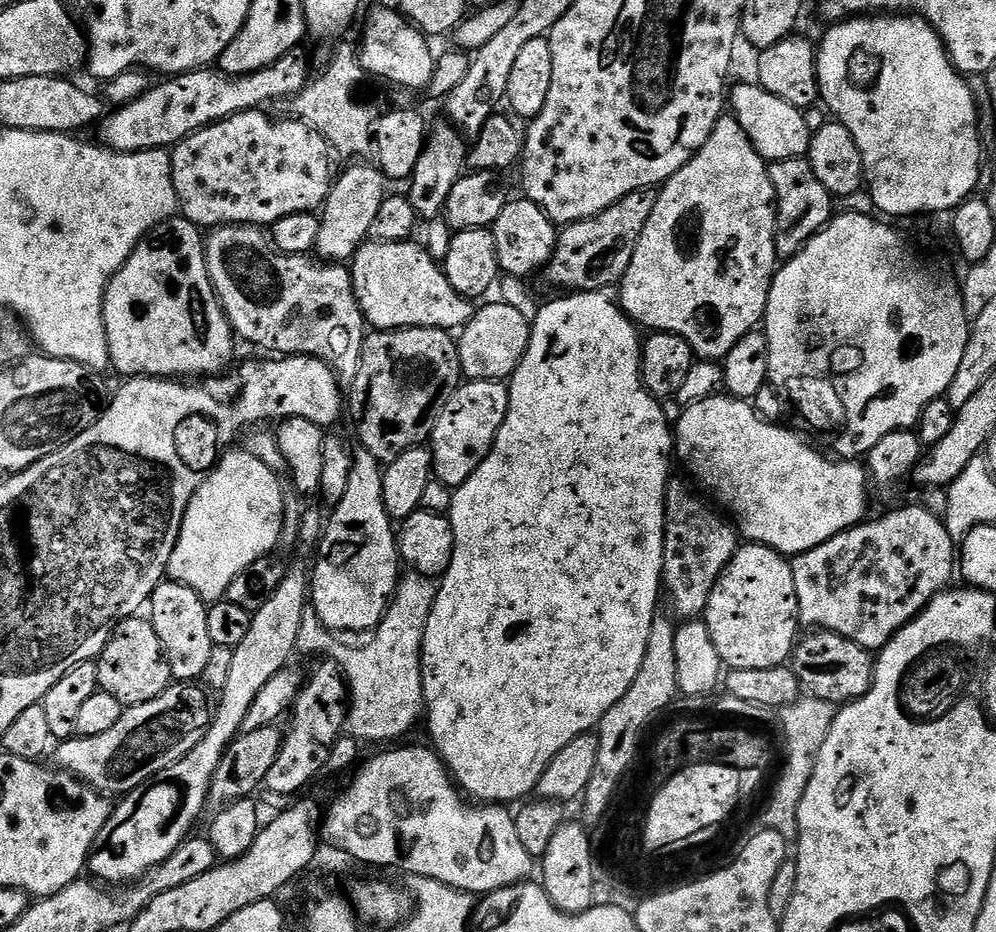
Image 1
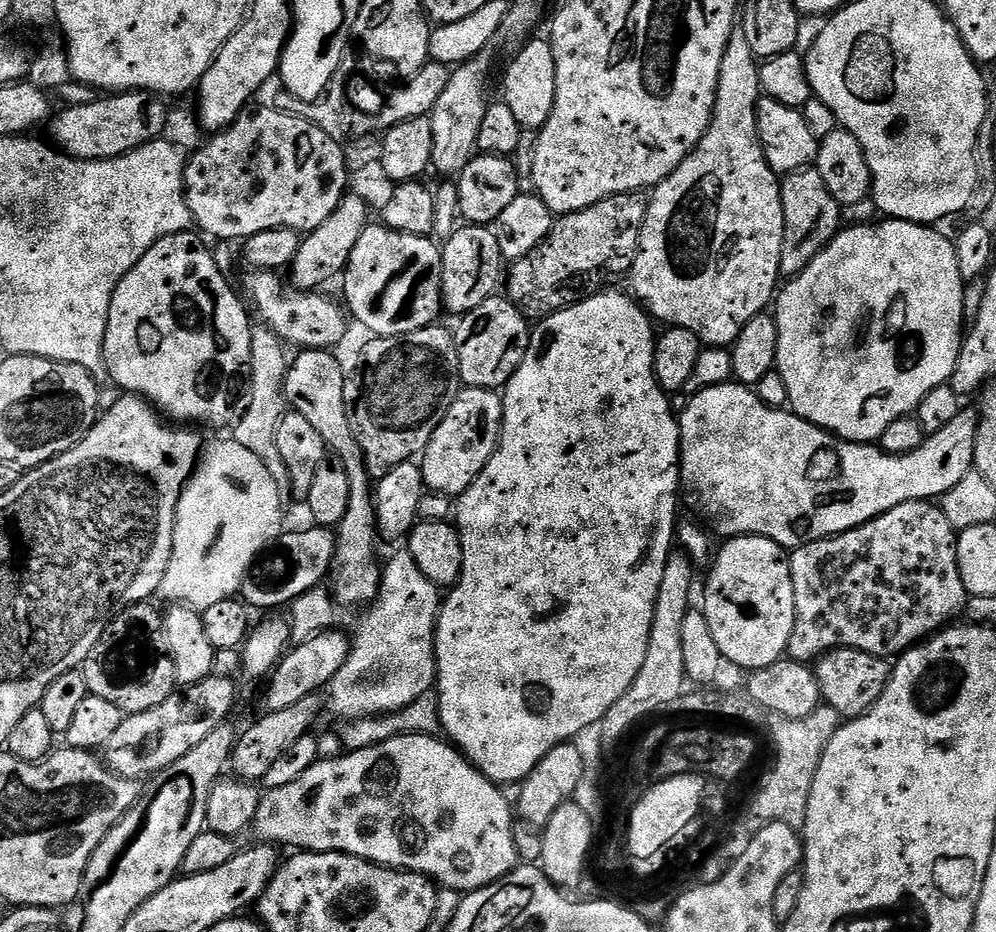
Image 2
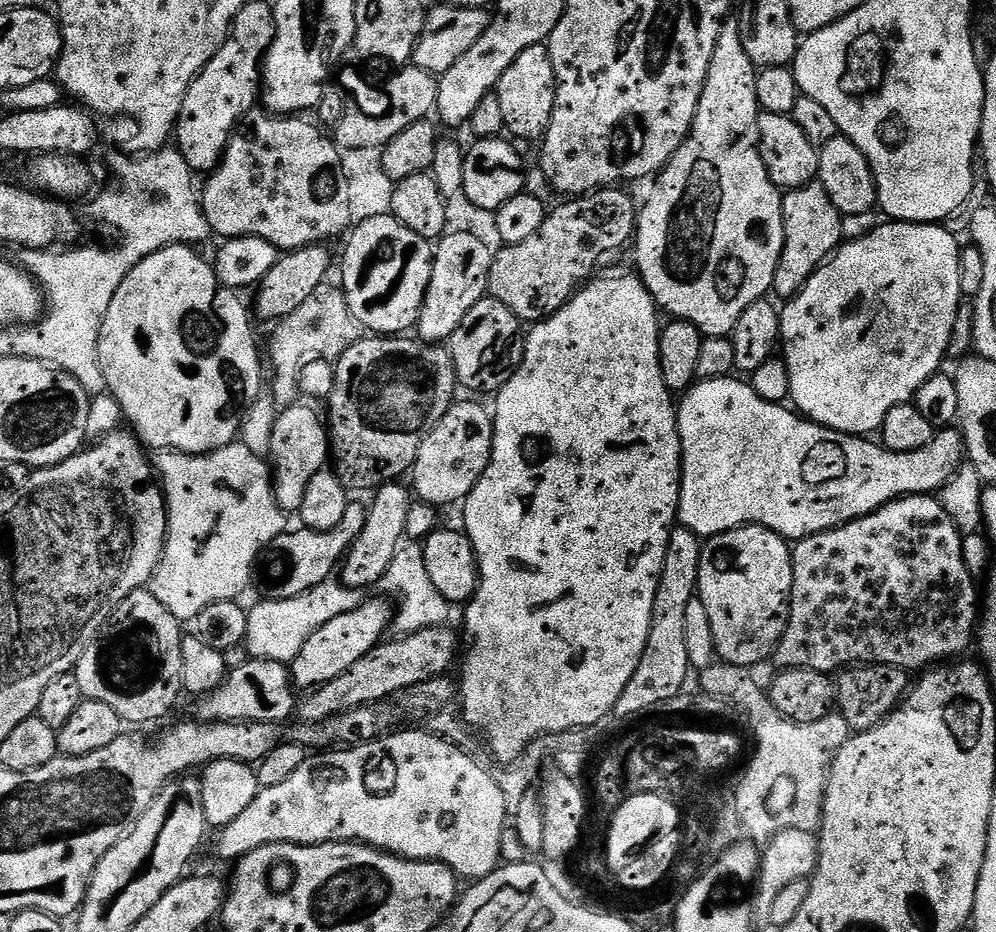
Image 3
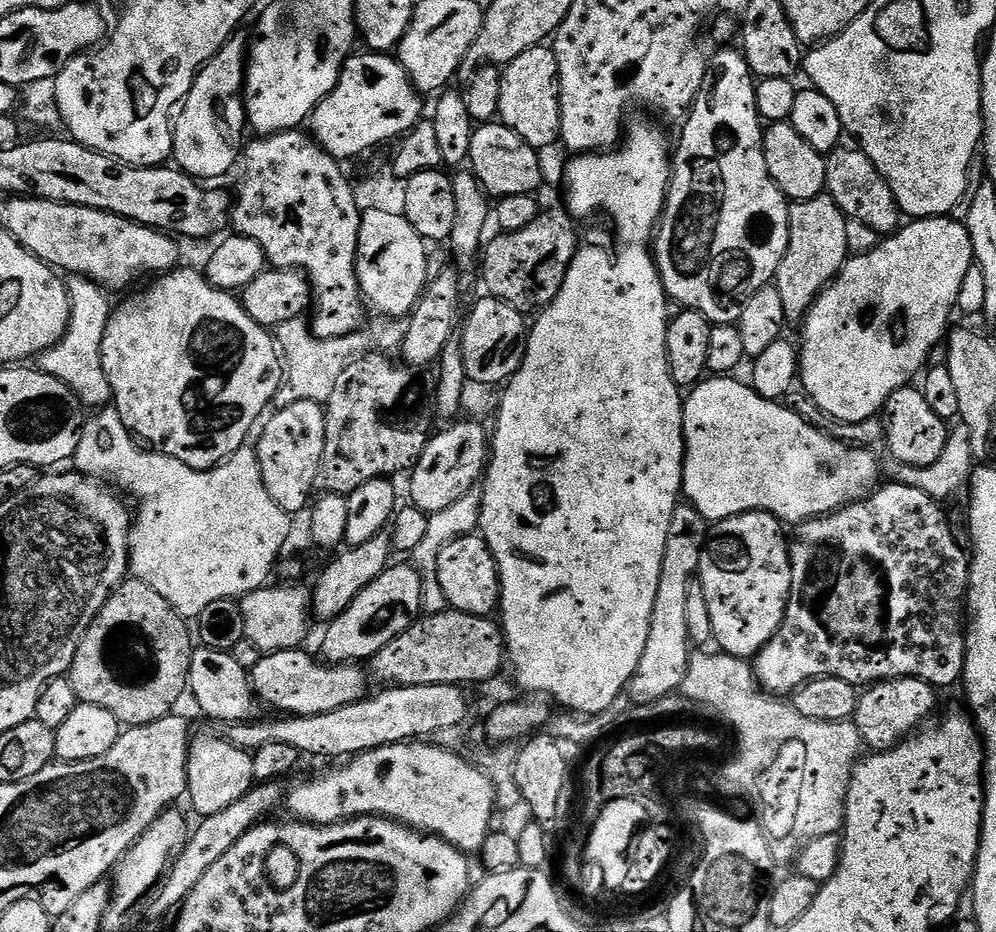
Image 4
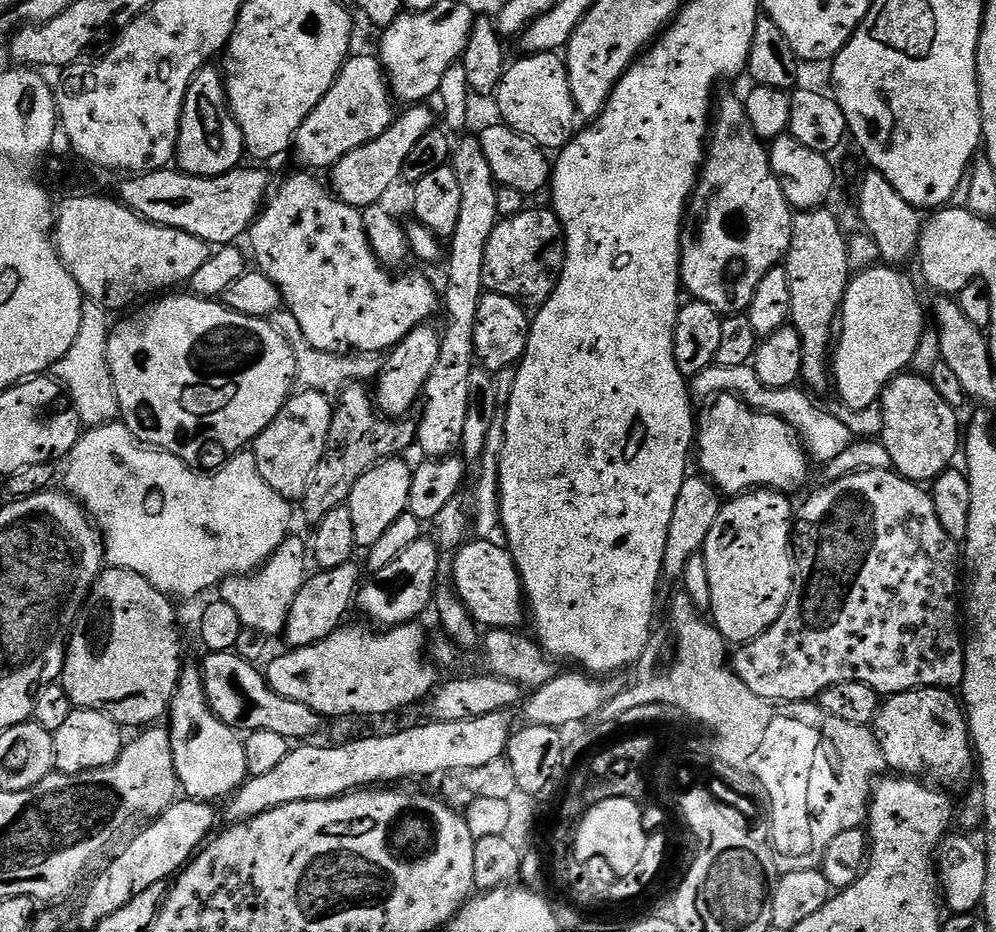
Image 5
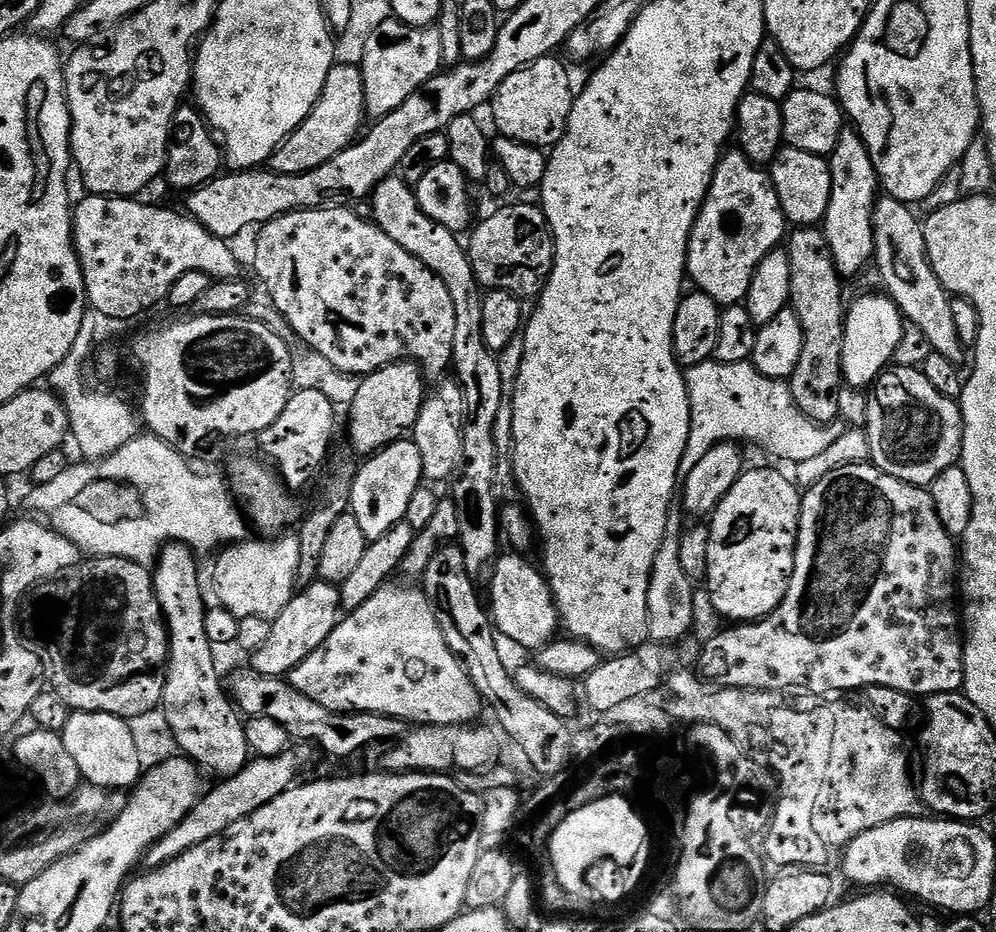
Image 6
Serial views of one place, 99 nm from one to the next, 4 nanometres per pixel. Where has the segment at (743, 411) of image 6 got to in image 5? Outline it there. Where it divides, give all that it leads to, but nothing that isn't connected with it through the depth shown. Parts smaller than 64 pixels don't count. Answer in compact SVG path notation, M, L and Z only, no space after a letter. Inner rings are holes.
M713 365L702 371L692 380L693 395L699 399L713 399L719 395L739 396L749 408L768 413L787 422L788 427L797 435L804 447L805 455L817 465L823 466L838 458L844 450L854 442L854 435L847 424L838 417L818 410L812 402L813 397L803 389L793 386L790 388L768 388L757 376L755 367L718 367Z

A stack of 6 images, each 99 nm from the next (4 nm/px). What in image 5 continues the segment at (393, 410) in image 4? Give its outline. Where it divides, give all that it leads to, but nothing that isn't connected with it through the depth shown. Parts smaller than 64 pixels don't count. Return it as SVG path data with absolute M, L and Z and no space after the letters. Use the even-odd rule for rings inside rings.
M363 384L344 389L339 393L338 403L332 410L330 438L326 438L322 462L314 466L314 474L310 474L310 482L306 482L302 505L304 504L304 516L309 520L309 525L318 525L326 514L330 514L330 510L345 507L362 474L383 460L399 457L415 443L415 419L389 418L381 414L374 403L373 393Z

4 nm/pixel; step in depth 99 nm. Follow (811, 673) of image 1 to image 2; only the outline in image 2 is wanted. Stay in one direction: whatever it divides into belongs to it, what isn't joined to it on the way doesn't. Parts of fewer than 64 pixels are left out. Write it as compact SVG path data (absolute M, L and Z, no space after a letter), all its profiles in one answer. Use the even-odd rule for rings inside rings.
M836 648L815 661L814 671L820 687L820 699L833 708L845 721L856 720L869 712L882 698L888 680L892 677L892 664L883 656L866 654L853 648Z

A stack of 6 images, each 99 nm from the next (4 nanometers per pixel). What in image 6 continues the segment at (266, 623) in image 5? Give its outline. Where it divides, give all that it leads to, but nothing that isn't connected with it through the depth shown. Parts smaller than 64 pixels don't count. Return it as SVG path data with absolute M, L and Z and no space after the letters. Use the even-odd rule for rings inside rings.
M288 532L269 540L272 541L258 542L255 538L237 541L235 544L227 545L224 549L221 549L215 557L217 560L214 564L212 582L218 596L217 603L230 610L235 617L240 619L260 617L273 621L280 616L282 610L289 605L295 596L298 586L299 535Z

